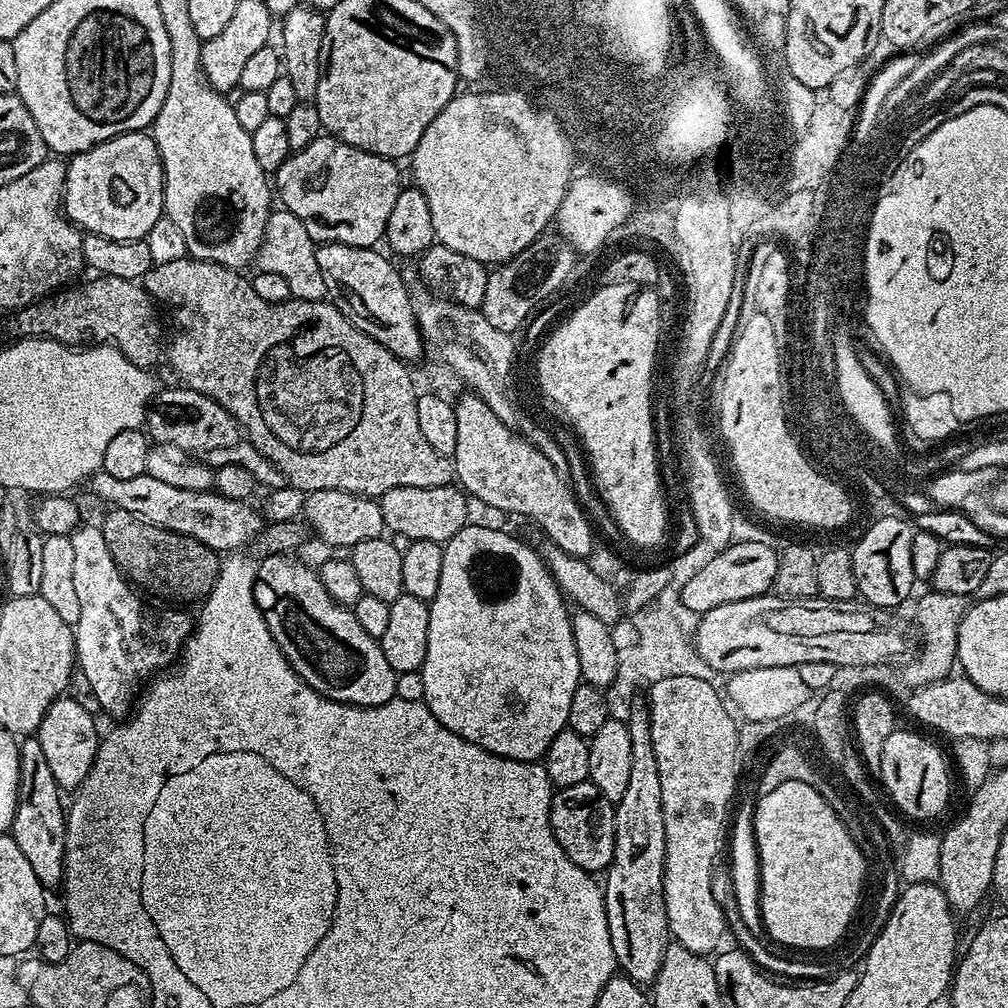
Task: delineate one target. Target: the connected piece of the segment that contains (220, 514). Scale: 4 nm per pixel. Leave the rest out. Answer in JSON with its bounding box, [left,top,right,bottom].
[90,470,266,554]

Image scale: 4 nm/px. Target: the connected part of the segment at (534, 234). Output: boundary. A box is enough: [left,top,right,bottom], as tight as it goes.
[410,91,577,266]

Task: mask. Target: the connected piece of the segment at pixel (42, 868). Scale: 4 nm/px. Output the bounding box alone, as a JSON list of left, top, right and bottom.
[10,738,66,890]

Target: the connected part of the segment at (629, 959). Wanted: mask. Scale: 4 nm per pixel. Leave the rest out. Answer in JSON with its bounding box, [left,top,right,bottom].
[602,706,670,985]

